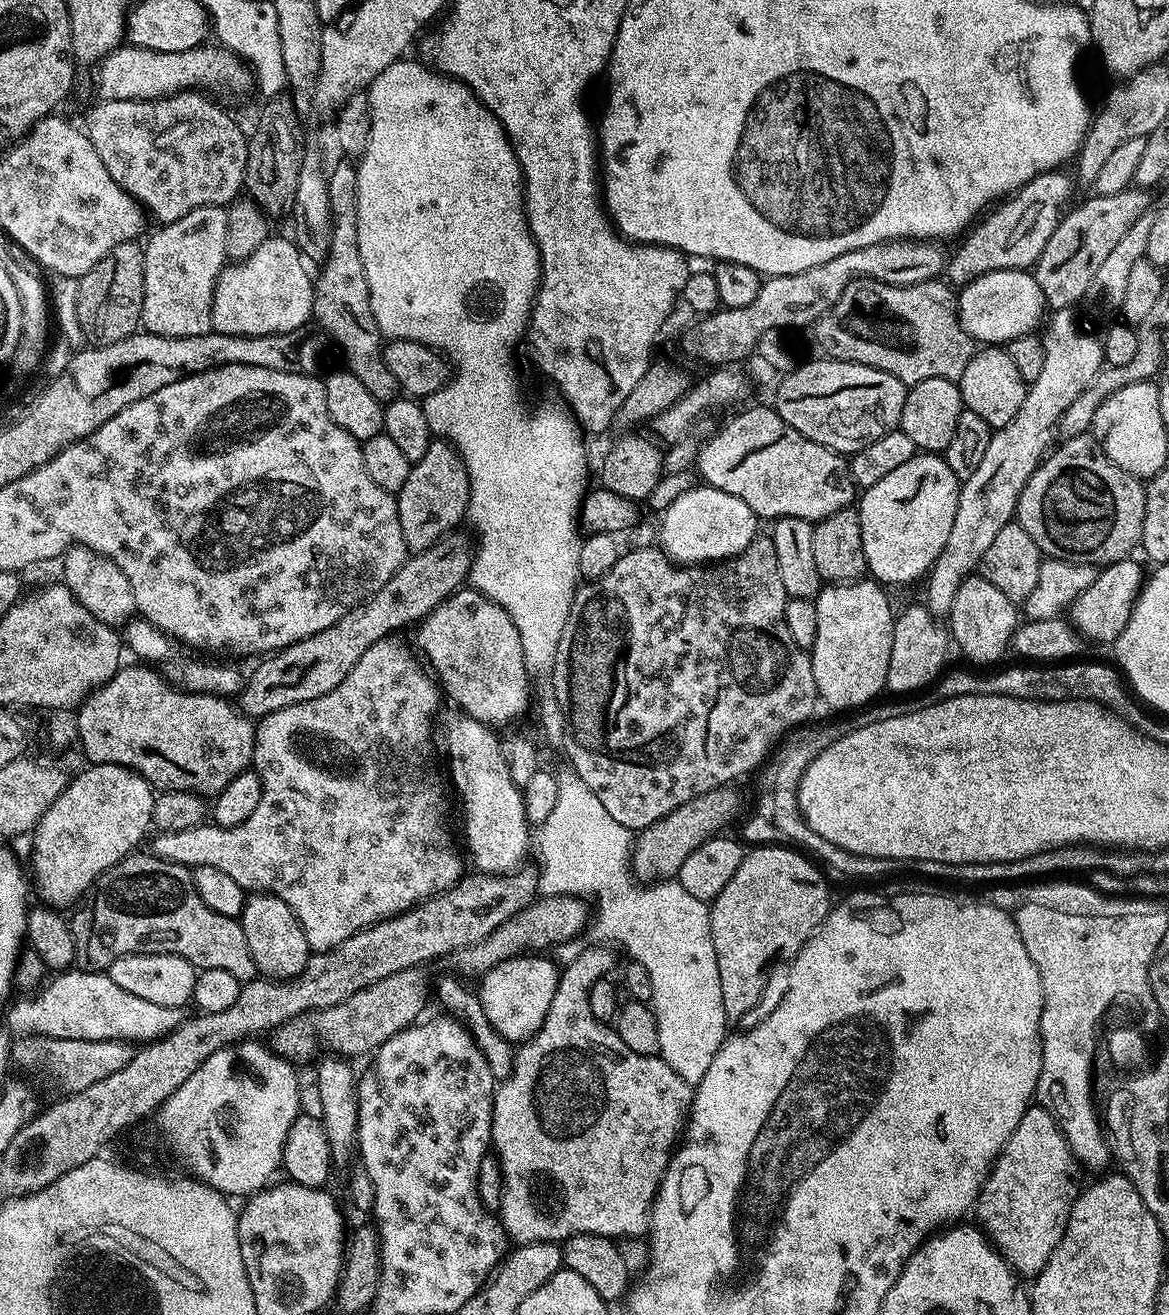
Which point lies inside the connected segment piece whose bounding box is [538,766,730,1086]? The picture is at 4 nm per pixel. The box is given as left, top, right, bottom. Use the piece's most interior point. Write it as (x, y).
(585, 854)

